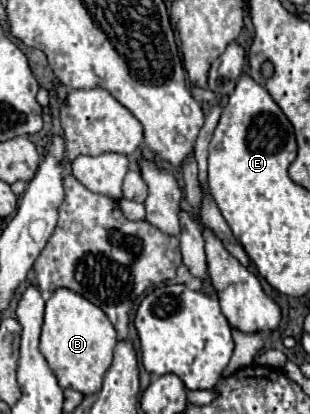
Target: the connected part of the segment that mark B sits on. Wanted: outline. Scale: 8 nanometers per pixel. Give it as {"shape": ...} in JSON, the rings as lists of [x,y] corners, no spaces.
{"shape":[[[60,288],[46,300],[40,352],[62,388],[74,388],[82,394],[96,394],[102,388],[102,378],[108,366],[112,364],[116,342],[116,330],[108,322],[108,316],[84,296],[74,290]]]}

